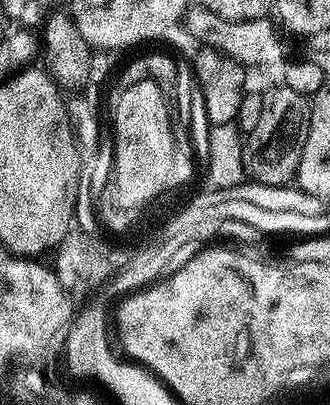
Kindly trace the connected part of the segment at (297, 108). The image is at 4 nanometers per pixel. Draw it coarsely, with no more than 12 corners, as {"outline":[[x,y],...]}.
{"outline":[[278,84],[243,141],[244,176],[287,185],[297,176],[313,110]]}

